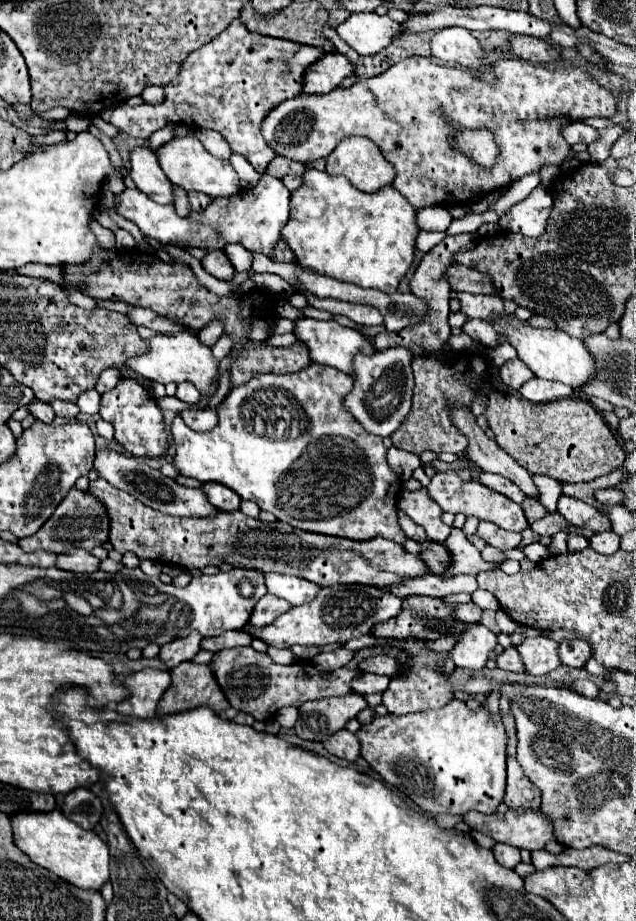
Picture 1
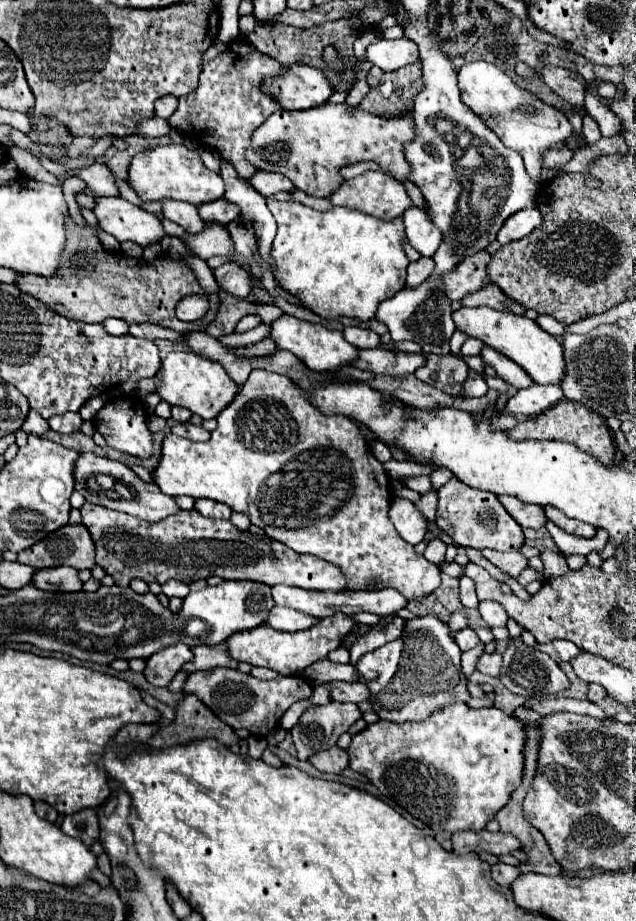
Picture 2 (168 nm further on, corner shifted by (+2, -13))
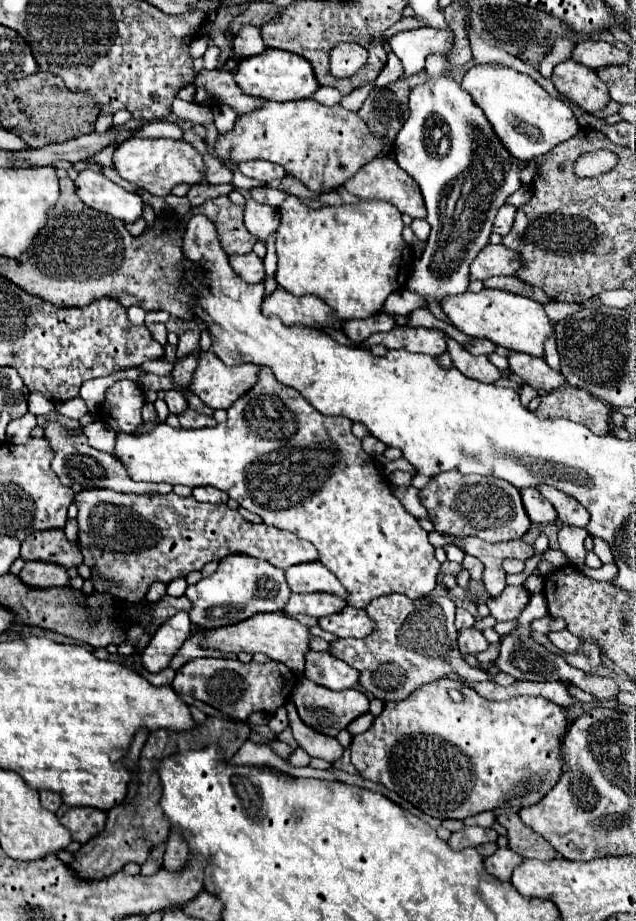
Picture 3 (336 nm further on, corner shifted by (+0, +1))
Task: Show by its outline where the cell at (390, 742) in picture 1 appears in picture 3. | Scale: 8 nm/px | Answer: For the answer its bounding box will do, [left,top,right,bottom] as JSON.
[351,678,567,820]

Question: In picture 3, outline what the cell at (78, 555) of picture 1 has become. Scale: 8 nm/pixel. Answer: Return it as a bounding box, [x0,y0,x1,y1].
[19,560,71,586]

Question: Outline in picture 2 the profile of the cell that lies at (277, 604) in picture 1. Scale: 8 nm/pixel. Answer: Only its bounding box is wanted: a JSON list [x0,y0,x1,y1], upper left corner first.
[265,606,319,632]

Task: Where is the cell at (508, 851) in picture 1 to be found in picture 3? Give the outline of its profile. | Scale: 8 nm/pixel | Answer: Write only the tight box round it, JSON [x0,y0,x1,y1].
[485,848,523,880]

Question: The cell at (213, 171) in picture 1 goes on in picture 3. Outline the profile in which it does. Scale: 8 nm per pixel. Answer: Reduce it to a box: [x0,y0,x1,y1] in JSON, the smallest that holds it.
[113,138,205,198]

